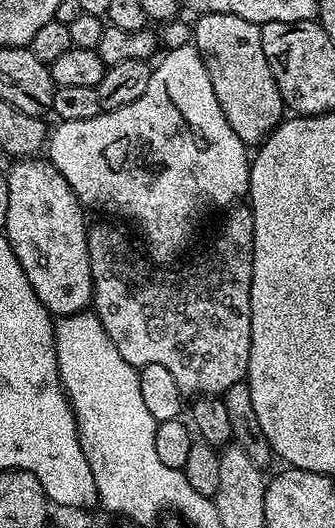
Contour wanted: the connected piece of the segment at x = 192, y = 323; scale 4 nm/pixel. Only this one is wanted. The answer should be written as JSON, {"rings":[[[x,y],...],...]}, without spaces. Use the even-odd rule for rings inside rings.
{"rings":[[[236,204],[226,211],[227,219],[223,222],[223,227],[219,230],[219,235],[215,238],[215,243],[211,246],[207,258],[200,262],[195,262],[192,266],[183,266],[179,271],[162,270],[150,257],[142,258],[137,251],[131,247],[131,242],[115,226],[106,226],[99,222],[90,227],[87,231],[87,243],[89,244],[89,256],[91,257],[91,275],[93,276],[93,313],[101,320],[105,332],[109,332],[109,340],[117,347],[117,352],[121,352],[121,357],[129,360],[133,367],[141,367],[145,364],[165,364],[169,372],[173,372],[173,377],[177,379],[177,388],[185,396],[222,396],[233,384],[244,381],[247,377],[247,365],[249,364],[249,348],[251,347],[251,281],[253,280],[253,216],[251,207],[247,204]]]}

